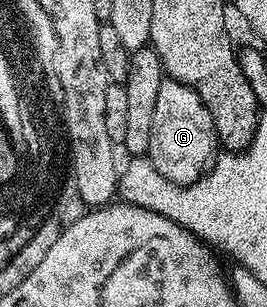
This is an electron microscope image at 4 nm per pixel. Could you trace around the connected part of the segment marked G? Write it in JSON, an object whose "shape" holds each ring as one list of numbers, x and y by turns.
{"shape":[[166,79,159,87,155,102,155,120,147,154,155,171,159,171,163,179,171,179,171,183,188,187,205,176,218,149,219,142,211,111,207,111,203,99,191,87]]}

